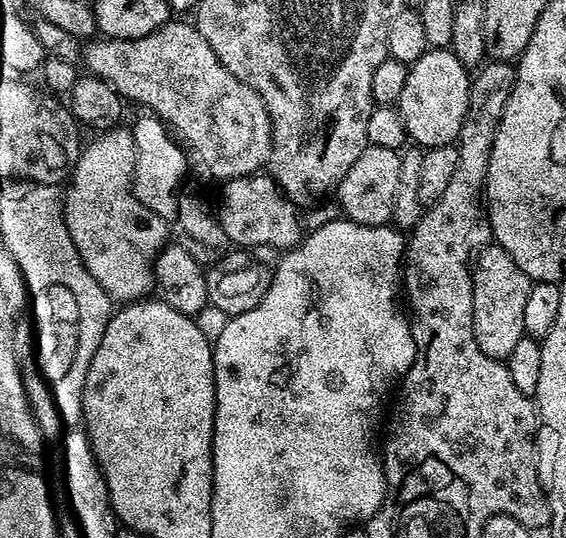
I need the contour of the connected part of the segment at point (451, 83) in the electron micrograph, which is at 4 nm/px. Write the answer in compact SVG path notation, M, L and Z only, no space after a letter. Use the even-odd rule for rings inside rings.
M430 48L417 62L411 63L408 79L402 88L398 109L408 129L408 137L417 147L451 146L459 139L460 129L468 116L470 74L448 48Z

